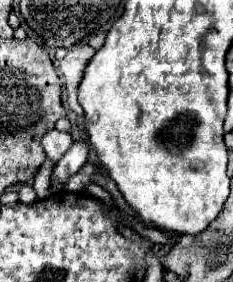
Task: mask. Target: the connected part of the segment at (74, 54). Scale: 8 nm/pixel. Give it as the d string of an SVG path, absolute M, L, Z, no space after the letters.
M83 44L83 46L75 46L67 52L67 56L63 60L59 60L59 68L63 72L63 78L65 78L65 92L67 92L67 104L69 104L69 110L73 110L77 116L83 114L83 108L79 106L77 102L77 86L81 82L81 76L83 76L83 70L85 70L85 64L93 58L95 50L89 46L89 44Z

